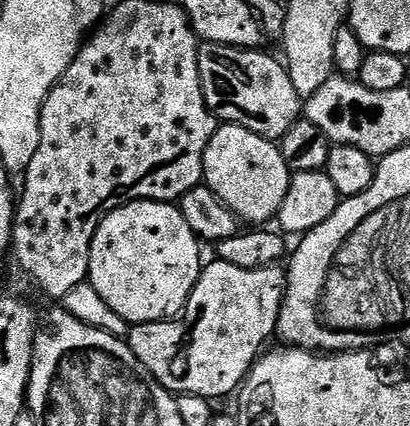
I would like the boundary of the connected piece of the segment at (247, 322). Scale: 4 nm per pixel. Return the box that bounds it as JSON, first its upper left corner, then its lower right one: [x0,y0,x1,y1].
[128,259,287,401]

